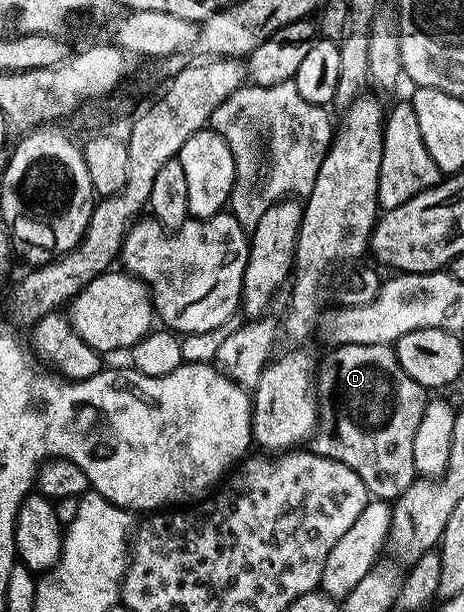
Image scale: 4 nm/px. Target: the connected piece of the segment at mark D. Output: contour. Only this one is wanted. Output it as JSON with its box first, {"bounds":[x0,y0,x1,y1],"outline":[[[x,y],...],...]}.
{"bounds":[311,345,427,503],"outline":[[[338,345],[328,351],[330,353],[326,355],[325,362],[322,365],[320,362],[315,373],[317,432],[311,438],[312,452],[335,459],[339,463],[347,463],[347,467],[351,467],[351,471],[355,471],[355,475],[359,475],[359,479],[363,479],[370,498],[392,503],[397,500],[399,495],[403,495],[403,491],[407,491],[407,487],[411,487],[411,483],[415,479],[415,463],[411,455],[411,443],[415,443],[415,431],[419,431],[419,419],[423,419],[427,390],[419,383],[415,383],[415,379],[411,379],[411,375],[407,375],[407,371],[403,371],[403,367],[399,367],[397,351],[393,345]]]}

